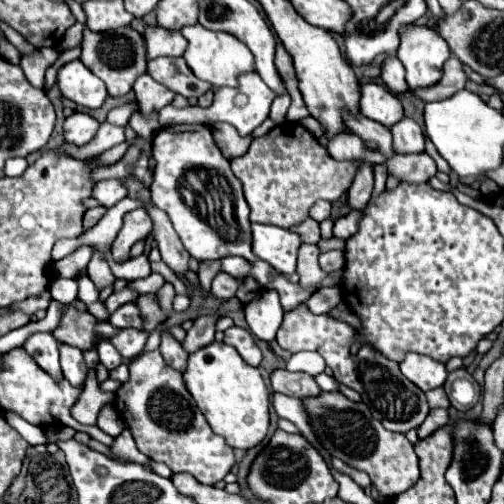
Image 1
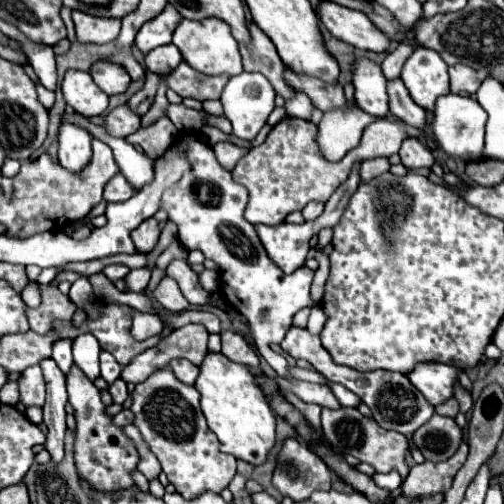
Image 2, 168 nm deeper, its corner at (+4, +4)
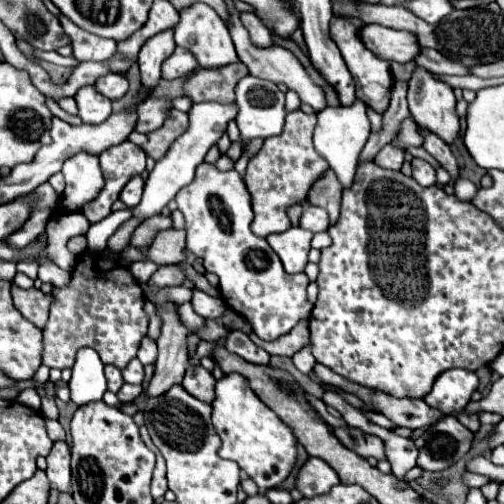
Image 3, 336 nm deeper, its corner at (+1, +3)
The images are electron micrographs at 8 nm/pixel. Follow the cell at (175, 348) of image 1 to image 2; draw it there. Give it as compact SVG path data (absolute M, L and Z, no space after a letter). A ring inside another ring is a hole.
M172 359L168 363L168 367L174 371L174 375L188 385L194 385L194 379L198 377L198 367L194 363L190 363L188 359Z

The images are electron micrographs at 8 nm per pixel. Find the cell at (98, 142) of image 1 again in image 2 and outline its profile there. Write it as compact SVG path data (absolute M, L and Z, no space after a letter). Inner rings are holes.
M120 105L116 109L112 109L106 117L104 117L104 131L108 135L114 137L128 137L130 133L140 129L140 117L136 113L132 113L126 105Z

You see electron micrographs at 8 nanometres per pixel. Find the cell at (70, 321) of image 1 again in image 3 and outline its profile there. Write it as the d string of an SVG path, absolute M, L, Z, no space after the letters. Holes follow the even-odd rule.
M11 284L11 296L13 296L13 304L15 308L33 324L37 324L37 328L43 328L47 324L47 314L49 314L49 304L53 302L51 294L43 294L37 288L29 288L23 290L15 284Z

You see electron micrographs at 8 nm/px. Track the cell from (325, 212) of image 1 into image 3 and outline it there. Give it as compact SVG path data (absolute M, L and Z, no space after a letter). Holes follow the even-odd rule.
M305 206L303 210L303 216L301 216L301 222L299 222L301 228L317 234L317 232L323 232L329 228L329 214L323 210L323 208L313 208L313 206Z

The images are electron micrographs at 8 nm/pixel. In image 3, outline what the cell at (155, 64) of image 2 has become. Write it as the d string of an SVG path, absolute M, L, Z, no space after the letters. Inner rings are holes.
M175 48L175 52L165 60L163 64L163 78L165 80L175 80L179 76L187 76L189 72L193 72L197 68L197 60L193 58L193 54L185 48Z

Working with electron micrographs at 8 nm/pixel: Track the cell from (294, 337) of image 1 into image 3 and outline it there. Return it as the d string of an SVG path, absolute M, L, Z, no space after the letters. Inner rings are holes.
M315 364L315 374L335 386L341 386L343 390L359 396L367 406L371 406L373 410L385 414L389 420L393 420L397 426L405 426L411 430L423 428L427 424L433 424L441 418L441 412L433 410L431 406L425 404L425 400L409 400L409 398L393 398L381 392L371 392L367 388L361 388L359 384L347 382L345 378L337 376L335 372L331 372L329 368L325 368L323 364Z

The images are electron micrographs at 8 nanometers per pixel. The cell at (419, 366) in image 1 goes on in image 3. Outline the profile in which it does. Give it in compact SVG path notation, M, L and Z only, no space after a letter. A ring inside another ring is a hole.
M453 368L443 372L435 380L433 390L425 398L425 402L431 408L441 410L443 416L451 416L461 412L471 402L471 394L477 390L477 386L479 378L475 372Z

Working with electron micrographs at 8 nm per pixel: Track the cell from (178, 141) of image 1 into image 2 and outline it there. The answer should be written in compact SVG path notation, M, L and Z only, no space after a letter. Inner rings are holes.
M180 133L178 139L168 147L166 153L178 153L188 159L190 169L182 175L182 179L164 191L160 209L168 213L168 219L178 225L180 243L192 251L200 249L206 259L212 259L220 265L222 271L222 295L228 299L226 303L240 313L244 313L252 325L252 335L256 347L280 343L292 325L292 317L302 307L312 307L314 301L310 297L310 285L314 279L314 271L306 265L286 275L266 259L266 251L262 251L260 239L256 239L254 225L244 219L244 209L248 203L248 193L242 185L238 185L230 171L226 171L212 147L192 133ZM208 185L212 191L210 203L198 201L198 189Z

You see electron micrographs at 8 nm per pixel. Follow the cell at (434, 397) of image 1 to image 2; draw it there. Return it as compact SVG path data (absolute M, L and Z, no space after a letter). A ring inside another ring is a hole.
M450 397L450 399L446 399L444 403L436 405L434 409L436 409L436 413L442 413L442 415L450 415L450 417L454 417L454 415L458 413L458 403L456 403L454 397Z

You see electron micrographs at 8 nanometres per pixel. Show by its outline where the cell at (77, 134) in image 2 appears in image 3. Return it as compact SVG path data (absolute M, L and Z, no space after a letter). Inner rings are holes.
M87 152L71 156L63 164L63 176L65 176L65 190L61 196L63 212L81 212L85 204L93 202L99 196L105 184L99 168L99 158L89 156Z

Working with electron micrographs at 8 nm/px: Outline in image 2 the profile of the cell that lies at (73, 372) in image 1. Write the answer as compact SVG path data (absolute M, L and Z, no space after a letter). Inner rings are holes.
M72 365L66 375L66 389L68 399L72 407L76 409L76 443L74 443L74 459L76 469L82 481L86 481L90 487L98 487L100 491L118 491L120 487L130 487L132 477L130 471L136 469L138 453L132 445L132 441L122 433L120 427L114 427L112 417L104 413L104 403L100 399L100 391L96 385L78 369L78 365Z

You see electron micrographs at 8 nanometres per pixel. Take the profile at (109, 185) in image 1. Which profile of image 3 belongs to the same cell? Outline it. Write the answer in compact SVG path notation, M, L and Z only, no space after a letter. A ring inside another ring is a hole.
M133 176L133 178L125 184L125 188L123 188L123 192L121 192L121 200L123 200L129 208L135 208L135 206L141 202L141 194L143 194L143 180L141 180L141 176Z

